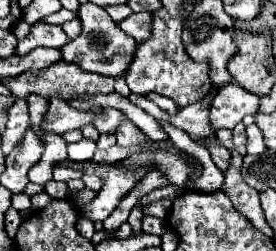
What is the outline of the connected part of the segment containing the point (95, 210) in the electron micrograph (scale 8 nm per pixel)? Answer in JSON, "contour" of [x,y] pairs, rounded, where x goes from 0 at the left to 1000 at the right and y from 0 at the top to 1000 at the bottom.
{"contour":[[[246,633],[207,657],[290,669],[315,697],[341,693],[377,709],[377,749],[355,765],[348,789],[297,829],[297,853],[333,884],[384,876],[438,793],[493,741],[486,677],[464,661],[370,661],[370,653],[337,649],[333,637],[283,661],[268,645],[246,645]]]}

